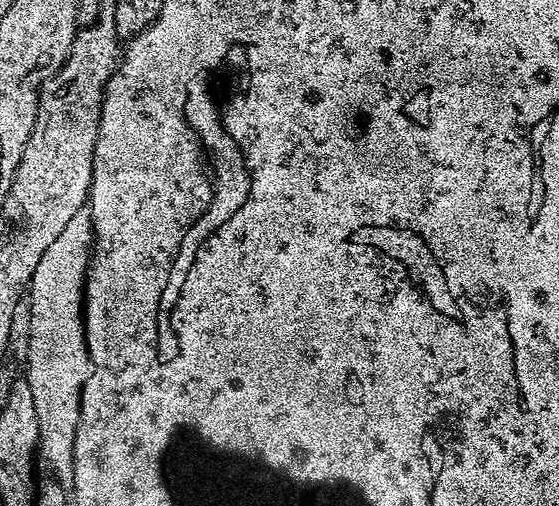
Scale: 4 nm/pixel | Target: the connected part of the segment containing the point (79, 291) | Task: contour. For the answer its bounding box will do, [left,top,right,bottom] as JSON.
[25,208,93,487]

